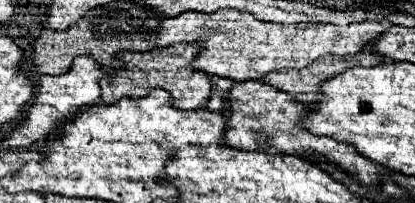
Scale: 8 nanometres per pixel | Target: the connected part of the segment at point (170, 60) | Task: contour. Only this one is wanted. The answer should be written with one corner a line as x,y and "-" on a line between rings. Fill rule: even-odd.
193,42
193,44
171,44
167,48
153,48
149,52
123,52
123,54
117,54
125,66
115,72
111,84
109,84
109,80
101,82
103,102
105,104
117,102
125,88
157,88
159,86
175,98
175,106
179,106
181,110
207,108
207,102
211,98
209,74
203,74
203,72
199,72
191,66
193,60
197,58
199,50
201,50
199,42
-
109,86
113,88
113,92
109,92
-
191,90
193,92
209,92
209,94
191,94

